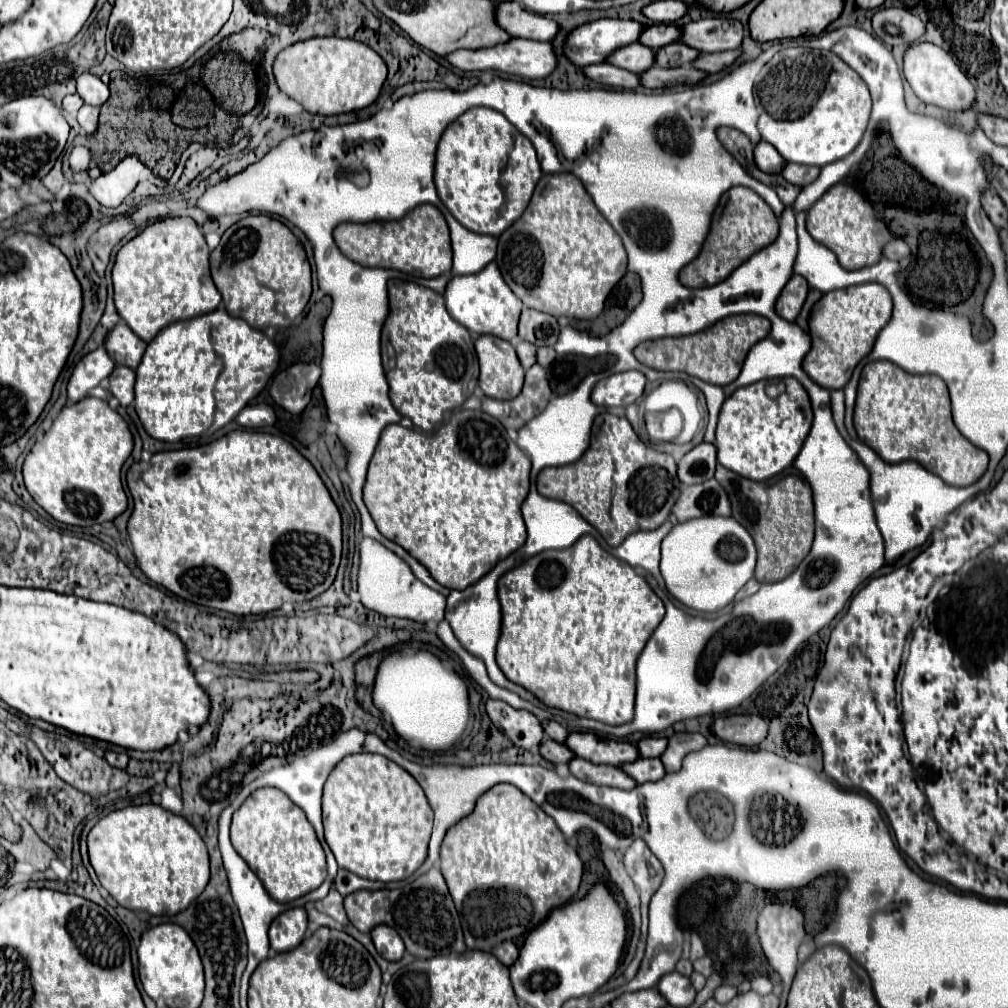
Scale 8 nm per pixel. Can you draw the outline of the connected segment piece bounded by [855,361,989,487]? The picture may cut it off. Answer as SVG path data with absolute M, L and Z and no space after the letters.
M873 361L863 367L855 403L855 429L859 439L883 461L917 461L955 487L973 485L989 465L989 455L983 449L977 451L953 427L945 381L937 375L911 375L891 361Z

